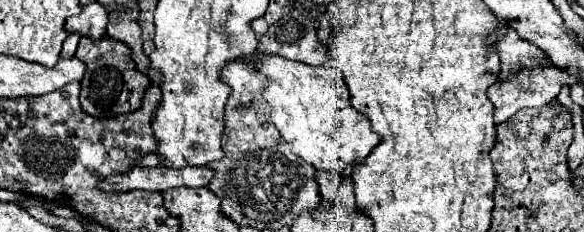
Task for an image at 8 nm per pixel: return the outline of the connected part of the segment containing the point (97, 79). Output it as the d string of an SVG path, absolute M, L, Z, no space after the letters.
M102 36L100 40L80 40L76 56L88 66L88 72L80 82L80 104L84 112L88 112L90 116L108 118L120 112L132 112L140 108L142 94L150 86L150 78L136 68L132 60L132 50L128 50L128 46L112 40L110 36Z

